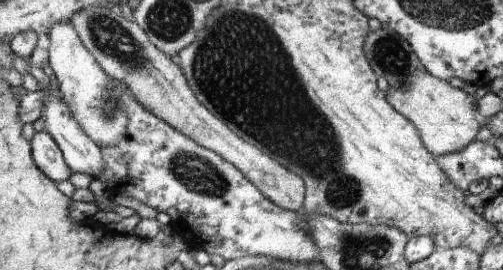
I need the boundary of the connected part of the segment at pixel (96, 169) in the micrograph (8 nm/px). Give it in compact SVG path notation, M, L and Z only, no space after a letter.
M61 92L59 94L60 99L55 95L50 95L50 98L48 99L45 111L42 115L42 119L45 123L44 129L47 130L57 140L57 143L61 146L61 149L64 153L64 158L66 159L67 165L71 168L72 172L86 173L94 179L100 178L107 167L107 162L104 158L102 149L98 145L98 143L95 143L94 139L91 139L90 136L86 134L86 131L83 131L81 124L75 119L75 116L71 113L70 107L62 99Z

